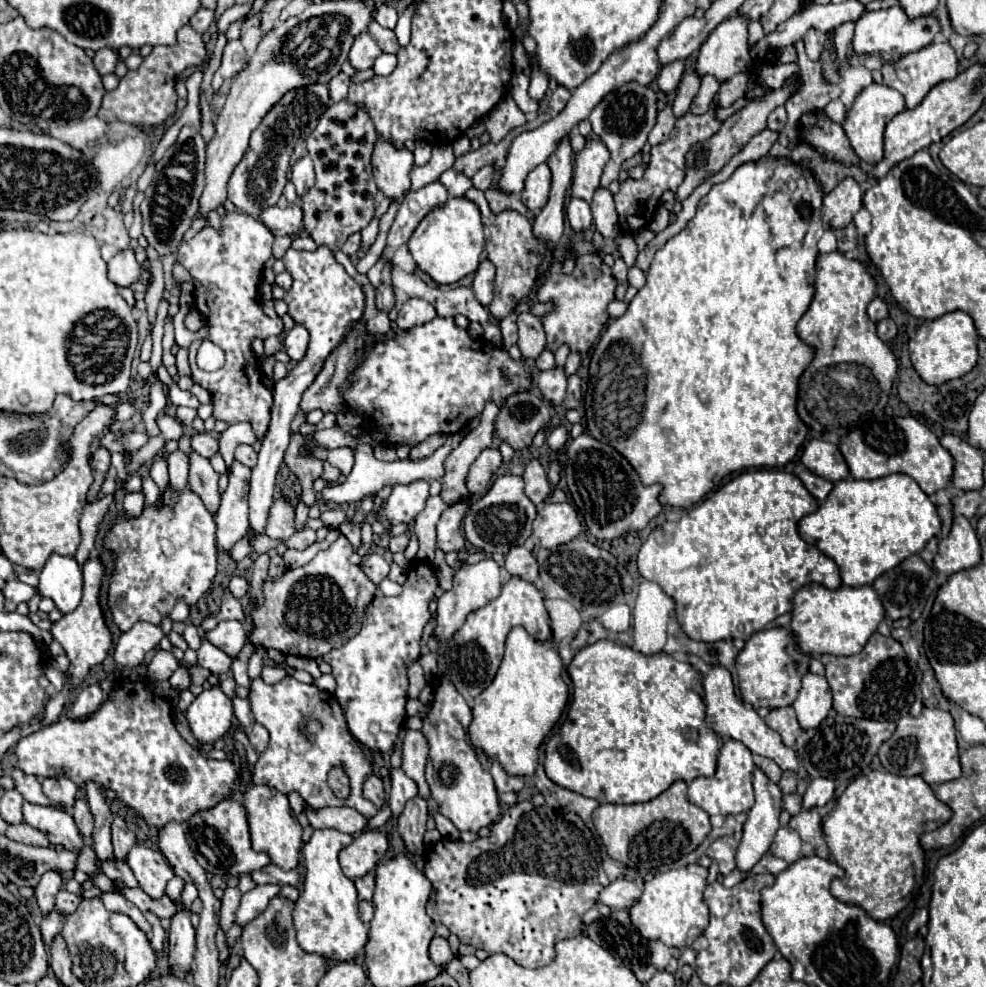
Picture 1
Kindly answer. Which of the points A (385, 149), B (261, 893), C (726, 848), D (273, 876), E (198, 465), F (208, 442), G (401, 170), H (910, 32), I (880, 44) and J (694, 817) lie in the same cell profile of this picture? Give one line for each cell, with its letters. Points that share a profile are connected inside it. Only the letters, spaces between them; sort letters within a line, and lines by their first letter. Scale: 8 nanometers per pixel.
A G
B
C
D
E
F
H I
J

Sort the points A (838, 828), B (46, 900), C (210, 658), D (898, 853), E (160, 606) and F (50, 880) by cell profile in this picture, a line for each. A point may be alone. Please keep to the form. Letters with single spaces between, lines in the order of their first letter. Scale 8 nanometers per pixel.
A D
B F
C
E

